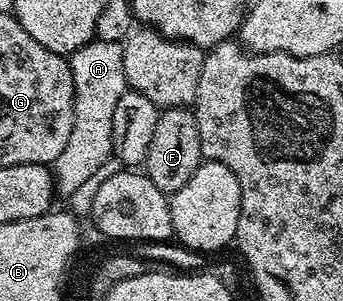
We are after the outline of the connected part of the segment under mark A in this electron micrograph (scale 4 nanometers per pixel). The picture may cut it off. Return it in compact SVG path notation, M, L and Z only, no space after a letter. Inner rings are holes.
M93 39L77 52L71 53L68 65L74 74L74 130L70 130L70 142L54 165L54 188L61 197L74 194L93 174L98 174L104 164L113 159L112 131L114 109L118 98L129 91L126 74L122 70L123 43L115 44Z

